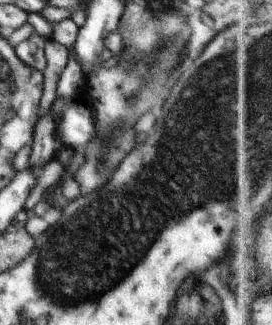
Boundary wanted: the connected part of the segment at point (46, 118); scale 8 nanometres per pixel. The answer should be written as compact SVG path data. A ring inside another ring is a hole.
M47 112L47 114L38 118L37 124L35 124L31 143L32 153L28 163L29 168L41 166L43 169L45 164L55 159L58 148L53 134L55 134L55 118L50 112Z

